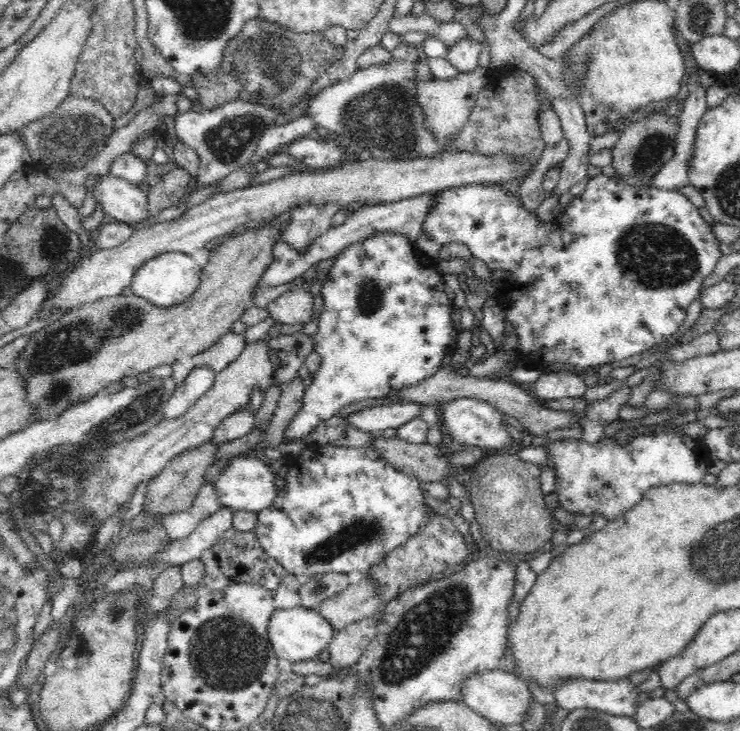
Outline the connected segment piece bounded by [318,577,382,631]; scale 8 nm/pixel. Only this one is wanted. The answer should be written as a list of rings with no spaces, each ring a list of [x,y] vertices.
[[[362,577],[356,584],[350,583],[338,594],[323,600],[318,611],[337,631],[353,622],[374,616],[380,604],[382,599],[378,595],[376,583]]]

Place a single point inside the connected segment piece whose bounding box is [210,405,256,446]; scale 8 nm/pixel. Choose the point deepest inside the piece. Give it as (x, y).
(239, 424)

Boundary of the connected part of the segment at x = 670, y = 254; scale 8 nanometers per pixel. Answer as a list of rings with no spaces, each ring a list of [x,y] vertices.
[[[602,173],[592,177],[585,186],[584,192],[580,196],[575,196],[574,200],[568,204],[566,210],[560,213],[560,216],[553,219],[548,224],[541,224],[541,222],[538,220],[537,212],[530,212],[522,205],[519,194],[518,196],[509,194],[505,188],[502,188],[501,186],[494,186],[493,183],[492,186],[489,184],[457,186],[451,189],[444,189],[435,192],[433,193],[433,196],[435,196],[435,207],[430,211],[428,218],[426,218],[426,222],[424,222],[424,226],[422,226],[422,229],[428,235],[428,238],[435,240],[435,242],[441,244],[442,246],[444,246],[444,244],[450,244],[450,242],[459,242],[460,244],[465,244],[471,250],[473,256],[479,258],[482,260],[482,262],[485,262],[486,266],[488,266],[491,271],[509,270],[509,272],[511,272],[511,277],[509,277],[507,282],[502,284],[501,290],[497,293],[497,297],[500,304],[504,306],[504,310],[508,310],[507,314],[505,315],[505,321],[511,322],[512,326],[514,327],[515,334],[517,335],[517,338],[519,338],[519,346],[516,350],[516,353],[519,355],[519,359],[523,365],[531,368],[538,368],[542,370],[544,368],[550,367],[550,365],[555,362],[570,364],[571,366],[575,366],[580,369],[590,368],[590,366],[600,367],[603,364],[608,364],[609,362],[620,362],[620,360],[626,360],[626,358],[630,358],[630,356],[634,356],[634,354],[640,354],[642,351],[650,349],[654,345],[666,342],[666,340],[678,330],[678,327],[682,325],[684,320],[686,320],[686,309],[688,308],[688,305],[697,296],[700,296],[699,290],[701,289],[700,287],[702,286],[702,282],[704,282],[704,278],[706,278],[706,276],[710,276],[710,274],[714,272],[714,268],[716,268],[718,260],[720,260],[723,255],[720,251],[720,242],[718,242],[718,239],[716,239],[716,235],[714,235],[714,231],[712,231],[712,226],[706,223],[706,220],[702,218],[698,207],[694,206],[694,203],[690,202],[690,199],[684,196],[684,194],[680,193],[680,191],[660,190],[652,186],[630,186],[629,184],[616,181],[613,177],[604,176]]]

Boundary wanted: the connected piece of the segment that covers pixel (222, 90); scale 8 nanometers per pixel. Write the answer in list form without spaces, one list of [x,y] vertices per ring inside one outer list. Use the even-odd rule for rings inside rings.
[[[258,18],[244,25],[242,32],[228,42],[228,46],[224,48],[224,60],[220,62],[220,66],[216,66],[216,71],[193,75],[191,81],[198,92],[198,102],[204,109],[213,109],[230,101],[248,101],[287,113],[308,94],[322,72],[326,72],[331,64],[342,58],[344,51],[343,46],[334,46],[328,42],[323,32],[298,34],[284,26]]]

